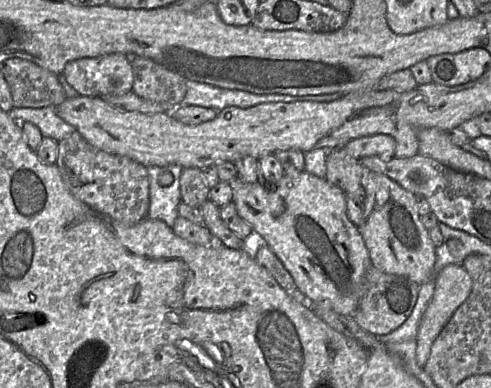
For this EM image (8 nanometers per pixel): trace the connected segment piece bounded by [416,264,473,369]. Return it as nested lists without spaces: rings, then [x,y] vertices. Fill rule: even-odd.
[[[462,265],[445,266],[434,279],[434,293],[422,316],[416,336],[416,361],[423,369],[433,342],[456,309],[468,298],[472,279]]]

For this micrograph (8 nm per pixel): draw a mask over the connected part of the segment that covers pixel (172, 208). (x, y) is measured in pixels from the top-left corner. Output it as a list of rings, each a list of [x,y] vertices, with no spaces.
[[[179,165],[146,168],[149,176],[150,200],[147,218],[162,220],[172,228],[179,216],[180,176],[184,168]]]

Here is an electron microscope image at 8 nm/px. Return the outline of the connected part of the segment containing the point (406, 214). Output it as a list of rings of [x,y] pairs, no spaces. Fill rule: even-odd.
[[[374,171],[366,172],[363,187],[366,193],[364,214],[358,229],[372,266],[381,272],[407,278],[419,286],[433,279],[436,247],[420,221],[415,206],[416,196],[388,176]]]

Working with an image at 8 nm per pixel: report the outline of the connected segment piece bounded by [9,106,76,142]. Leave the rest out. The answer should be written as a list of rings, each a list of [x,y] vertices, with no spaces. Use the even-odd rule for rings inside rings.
[[[54,106],[43,108],[14,107],[9,114],[17,122],[34,124],[39,128],[43,137],[49,137],[58,142],[76,131],[74,126],[58,116]]]

